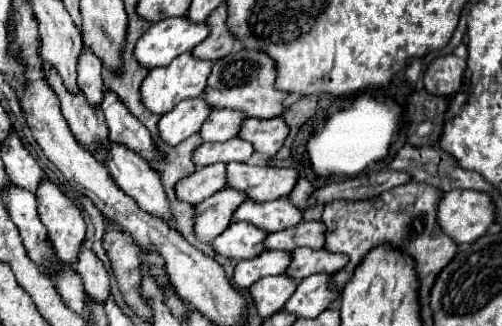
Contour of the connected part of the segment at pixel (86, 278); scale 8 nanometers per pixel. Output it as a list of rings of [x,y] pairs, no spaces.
[[[81,245],[81,249],[79,249],[75,269],[83,279],[87,295],[99,303],[105,301],[109,295],[109,275],[105,271],[101,259],[91,249],[87,249],[85,245]]]

